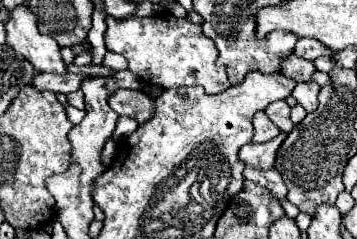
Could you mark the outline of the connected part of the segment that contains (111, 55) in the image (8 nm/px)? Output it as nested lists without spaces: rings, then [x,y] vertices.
[[[107,51],[102,64],[112,68],[115,72],[125,70],[125,58],[111,51]]]

